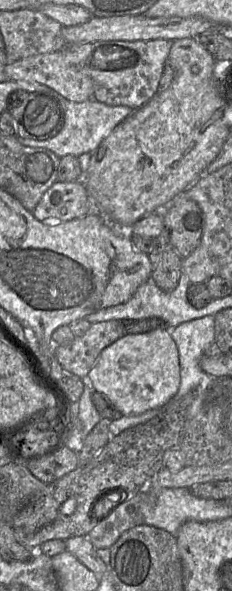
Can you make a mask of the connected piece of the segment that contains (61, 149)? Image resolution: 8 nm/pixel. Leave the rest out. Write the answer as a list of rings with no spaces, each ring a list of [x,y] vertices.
[[[65,99],[65,123],[62,130],[48,140],[31,140],[19,138],[26,146],[49,149],[58,157],[74,155],[79,157],[83,153],[94,152],[101,142],[136,109],[127,106],[110,106],[94,99],[84,102],[73,102]]]

